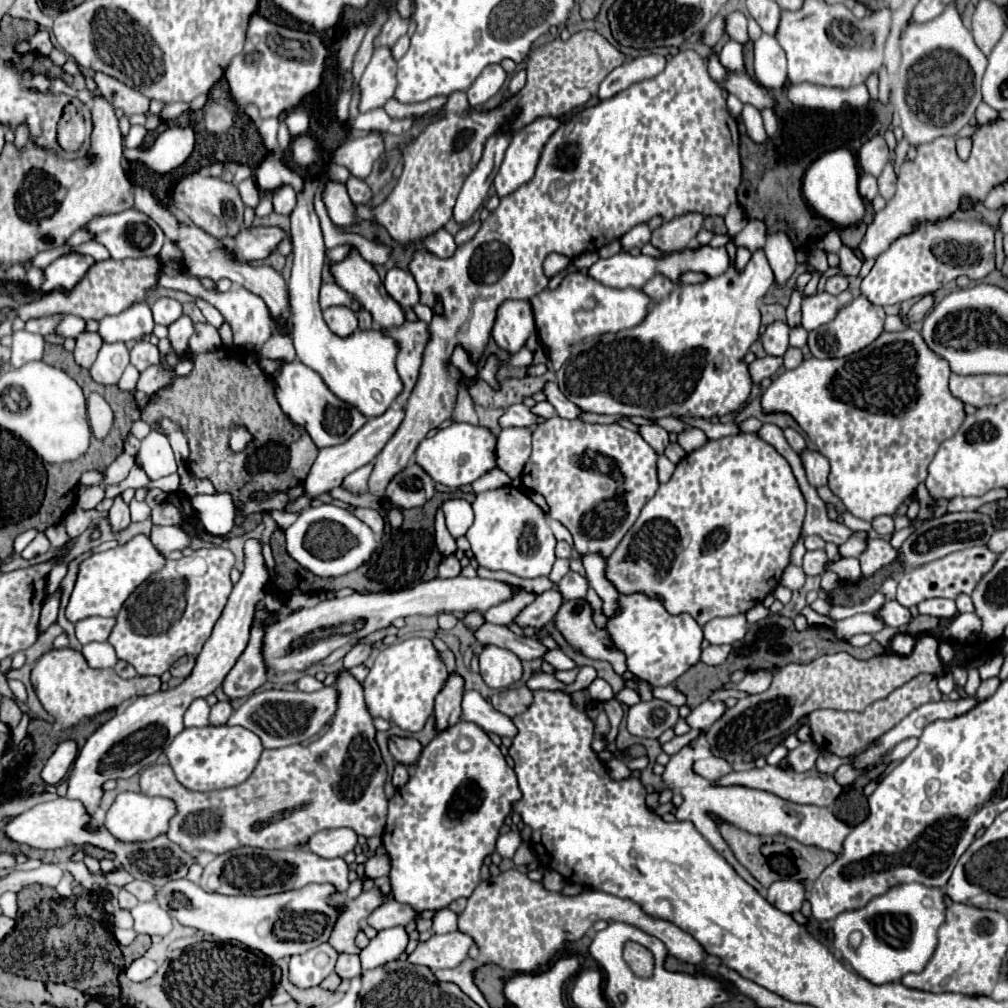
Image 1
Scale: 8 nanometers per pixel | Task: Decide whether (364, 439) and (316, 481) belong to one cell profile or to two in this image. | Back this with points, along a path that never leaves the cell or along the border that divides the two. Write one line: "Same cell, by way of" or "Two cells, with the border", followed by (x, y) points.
Same cell, by way of (342, 462)

